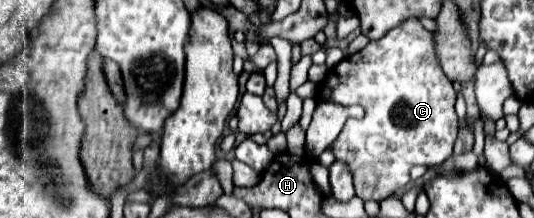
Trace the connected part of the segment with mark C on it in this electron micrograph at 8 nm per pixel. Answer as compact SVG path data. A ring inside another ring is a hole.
M411 17L399 27L391 29L385 37L371 41L359 55L345 57L317 87L317 103L339 103L339 105L361 105L365 115L361 119L349 117L343 131L329 147L337 161L351 167L355 193L361 199L383 201L409 183L409 171L415 165L435 167L453 155L453 143L457 139L457 113L455 113L455 89L443 73L435 53L431 33Z

